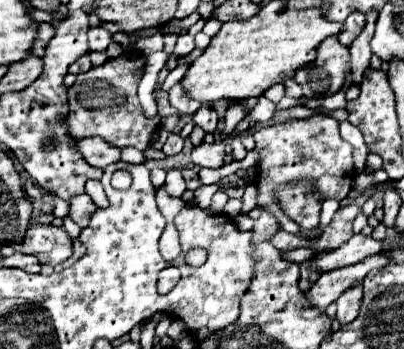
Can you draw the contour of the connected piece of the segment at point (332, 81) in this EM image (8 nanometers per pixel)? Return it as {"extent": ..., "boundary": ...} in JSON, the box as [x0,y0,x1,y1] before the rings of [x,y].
{"extent":[294,36,350,98],"boundary":[[[330,36],[318,46],[316,62],[308,68],[298,70],[294,80],[304,88],[306,98],[308,98],[308,80],[310,82],[328,80],[328,92],[326,94],[330,96],[330,94],[336,94],[344,86],[348,62],[350,62],[348,48],[342,46],[336,36]]]}

